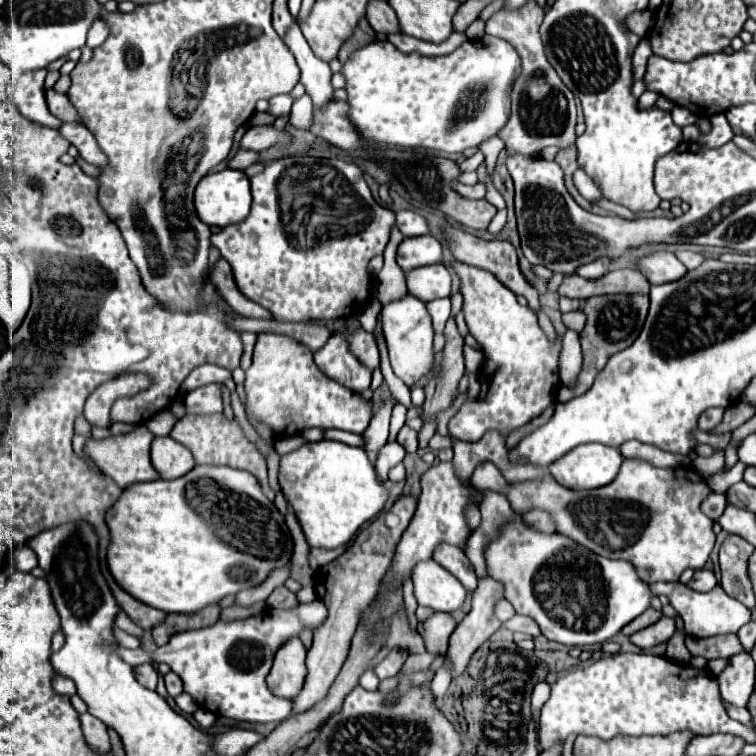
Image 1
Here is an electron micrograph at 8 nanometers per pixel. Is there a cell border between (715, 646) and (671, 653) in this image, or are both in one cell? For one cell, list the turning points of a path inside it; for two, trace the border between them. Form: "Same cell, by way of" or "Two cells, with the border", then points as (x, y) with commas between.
Two cells, with the border (687, 637), (685, 639), (685, 645), (687, 646), (687, 649), (689, 649), (691, 655), (693, 656)

